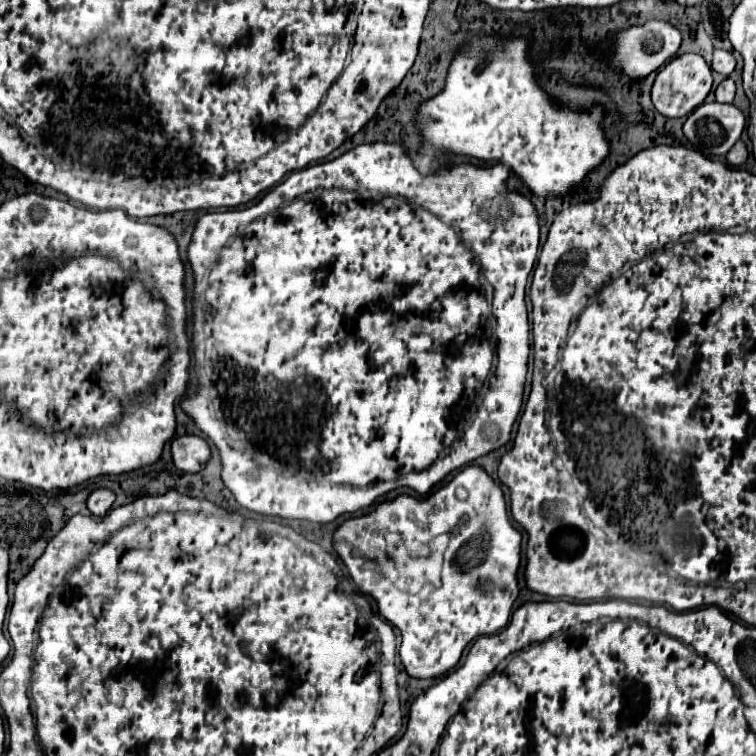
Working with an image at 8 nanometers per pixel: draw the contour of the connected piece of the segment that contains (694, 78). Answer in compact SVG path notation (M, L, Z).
M681 54L677 58L673 58L667 66L663 66L653 82L651 88L651 100L653 106L657 108L659 114L667 116L667 118L681 118L691 114L699 104L703 104L703 100L707 98L709 90L711 90L711 68L707 66L707 62L703 60L703 56L699 54Z

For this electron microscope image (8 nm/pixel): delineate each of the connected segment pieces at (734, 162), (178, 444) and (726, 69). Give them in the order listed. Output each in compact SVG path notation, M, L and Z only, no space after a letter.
M739 140L739 142L727 152L727 162L729 162L731 166L741 166L745 160L747 160L747 146Z
M199 436L175 438L171 442L171 452L175 466L183 472L201 472L211 458L211 446Z
M715 50L713 52L713 62L711 68L723 76L729 76L735 70L735 58L731 56L731 52L725 50Z

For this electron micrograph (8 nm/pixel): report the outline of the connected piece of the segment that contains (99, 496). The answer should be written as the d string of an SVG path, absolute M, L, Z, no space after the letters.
M99 488L99 490L93 490L91 496L87 498L87 508L93 516L105 516L111 506L115 502L115 494L107 488Z

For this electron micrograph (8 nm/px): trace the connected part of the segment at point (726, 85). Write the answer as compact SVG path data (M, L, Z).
M725 78L715 90L715 100L719 100L719 102L733 102L733 98L735 98L735 84L733 84L731 78Z

